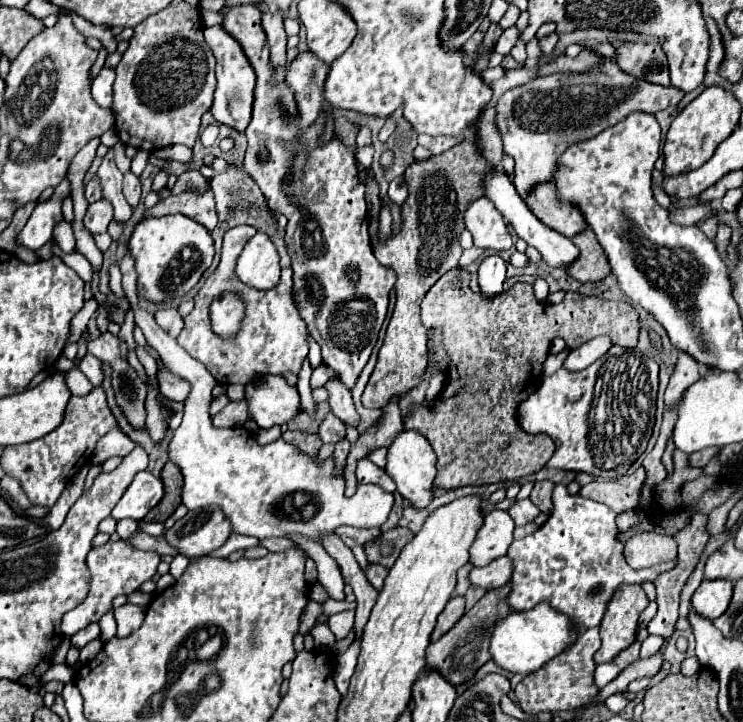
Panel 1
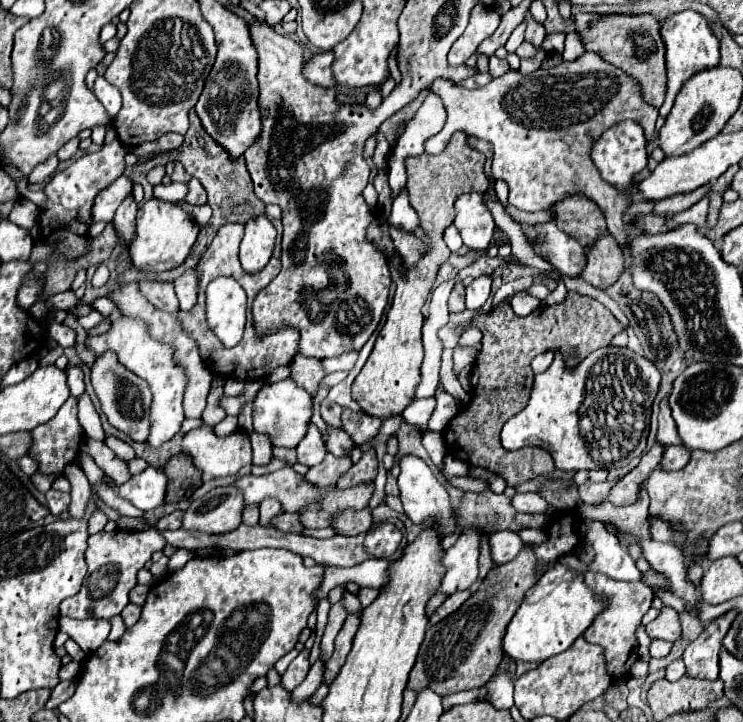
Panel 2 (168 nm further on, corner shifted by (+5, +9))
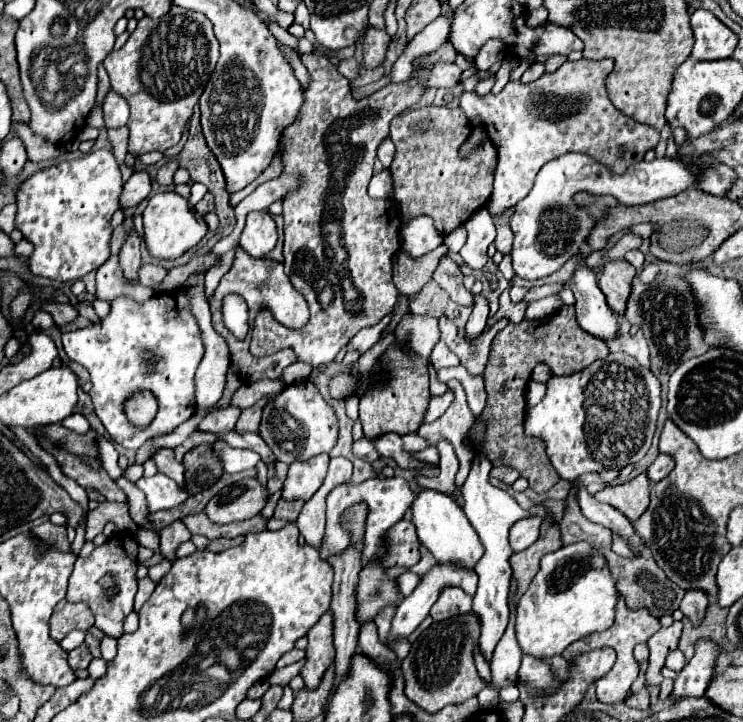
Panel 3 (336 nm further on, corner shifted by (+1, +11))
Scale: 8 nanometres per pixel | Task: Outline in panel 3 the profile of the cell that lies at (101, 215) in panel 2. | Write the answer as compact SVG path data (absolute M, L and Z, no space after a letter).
M134 172L130 180L124 184L122 196L120 196L120 206L122 208L132 208L138 206L144 198L150 194L150 176L148 172Z

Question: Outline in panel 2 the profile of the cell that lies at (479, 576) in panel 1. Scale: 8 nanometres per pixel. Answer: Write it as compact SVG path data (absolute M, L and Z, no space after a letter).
M500 530L500 532L492 532L488 536L488 546L490 546L490 556L492 562L496 566L506 564L510 560L514 560L518 556L518 552L522 550L524 542L520 540L520 536L512 530Z

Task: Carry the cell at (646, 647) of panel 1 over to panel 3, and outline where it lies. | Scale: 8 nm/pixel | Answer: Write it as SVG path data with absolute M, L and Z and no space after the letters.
M672 650L668 654L668 658L666 658L666 668L674 670L674 672L680 672L684 668L684 664L686 664L686 658L684 658L684 654L680 650Z

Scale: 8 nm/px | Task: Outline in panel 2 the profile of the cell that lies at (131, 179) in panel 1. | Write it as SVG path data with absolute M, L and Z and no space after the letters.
M128 194L128 200L124 200L124 202L120 204L120 208L116 210L116 216L114 216L114 220L112 220L114 228L122 234L122 238L124 238L128 244L130 244L132 234L134 234L136 210L138 210L138 206L136 206L136 202L134 202L134 196Z

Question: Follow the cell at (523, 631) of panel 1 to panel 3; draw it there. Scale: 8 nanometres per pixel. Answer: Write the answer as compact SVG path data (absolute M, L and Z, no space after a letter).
M586 540L562 546L560 550L542 556L538 574L518 600L518 644L524 654L540 658L562 654L572 642L612 626L616 602L618 590L604 552Z

